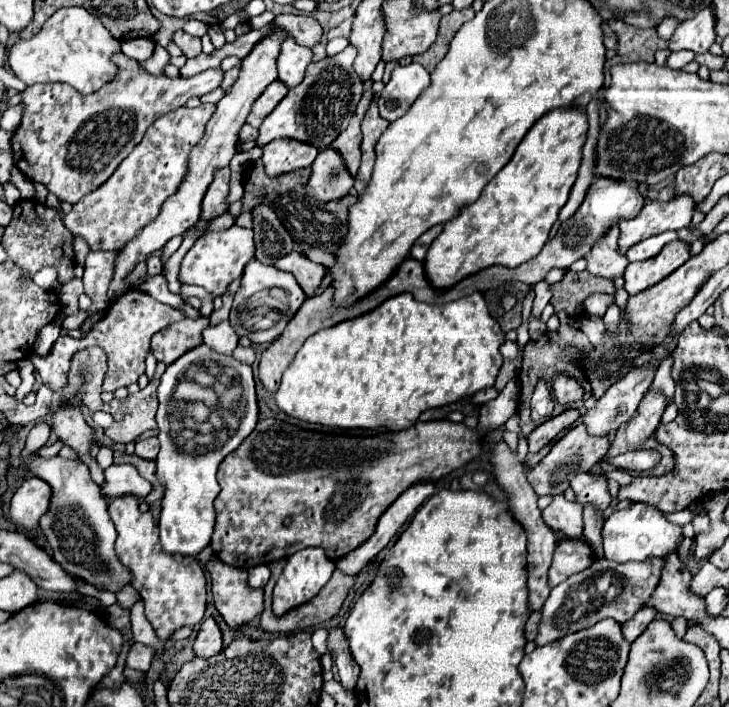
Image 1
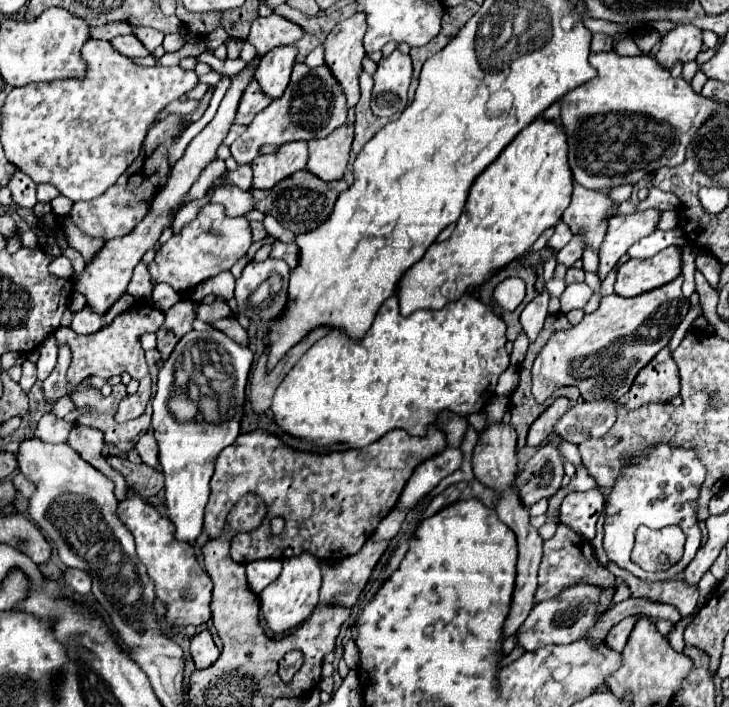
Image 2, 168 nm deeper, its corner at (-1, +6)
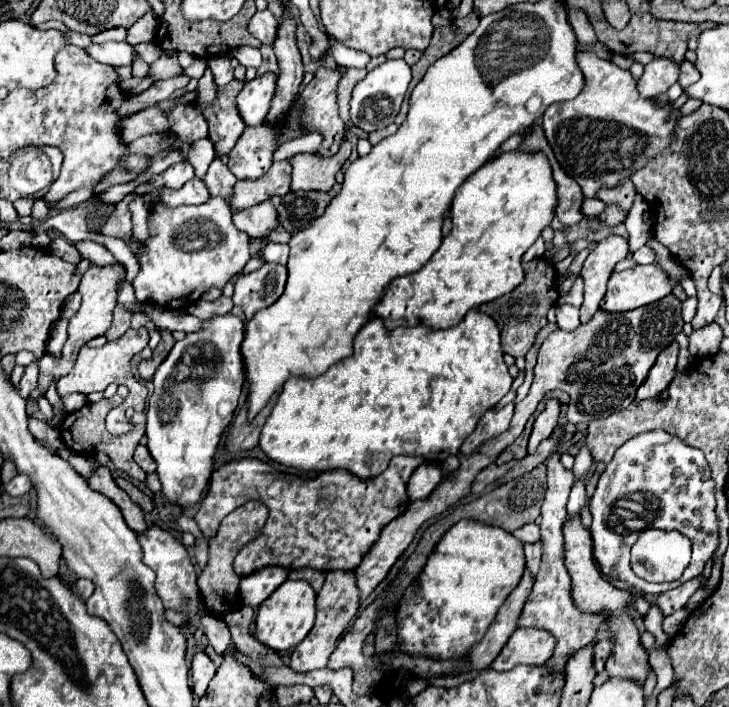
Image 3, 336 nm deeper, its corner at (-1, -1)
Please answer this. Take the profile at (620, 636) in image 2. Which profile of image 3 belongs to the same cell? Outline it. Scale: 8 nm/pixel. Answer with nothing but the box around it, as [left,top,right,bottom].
[594,638,612,672]

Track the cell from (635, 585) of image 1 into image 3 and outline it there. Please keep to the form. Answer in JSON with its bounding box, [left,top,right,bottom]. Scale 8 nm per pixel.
[492,628,554,670]

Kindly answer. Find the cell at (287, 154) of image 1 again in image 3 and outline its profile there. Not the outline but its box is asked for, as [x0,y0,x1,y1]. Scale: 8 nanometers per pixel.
[230,162,290,210]

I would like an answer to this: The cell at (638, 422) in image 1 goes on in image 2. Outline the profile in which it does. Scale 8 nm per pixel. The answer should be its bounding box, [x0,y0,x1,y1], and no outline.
[626,347,678,409]

